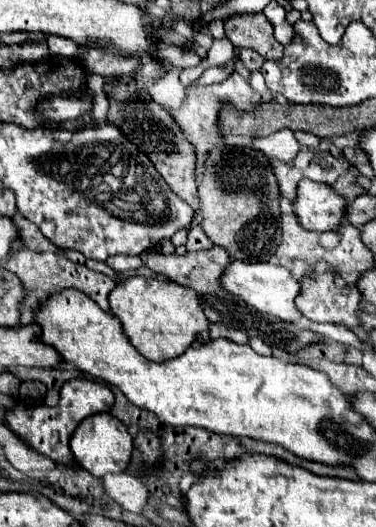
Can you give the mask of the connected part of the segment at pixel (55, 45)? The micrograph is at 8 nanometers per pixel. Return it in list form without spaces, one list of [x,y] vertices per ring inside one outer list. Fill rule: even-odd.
[[[47,35],[47,45],[51,55],[61,55],[61,57],[73,57],[77,45],[73,45],[67,37],[57,37],[57,35]]]

